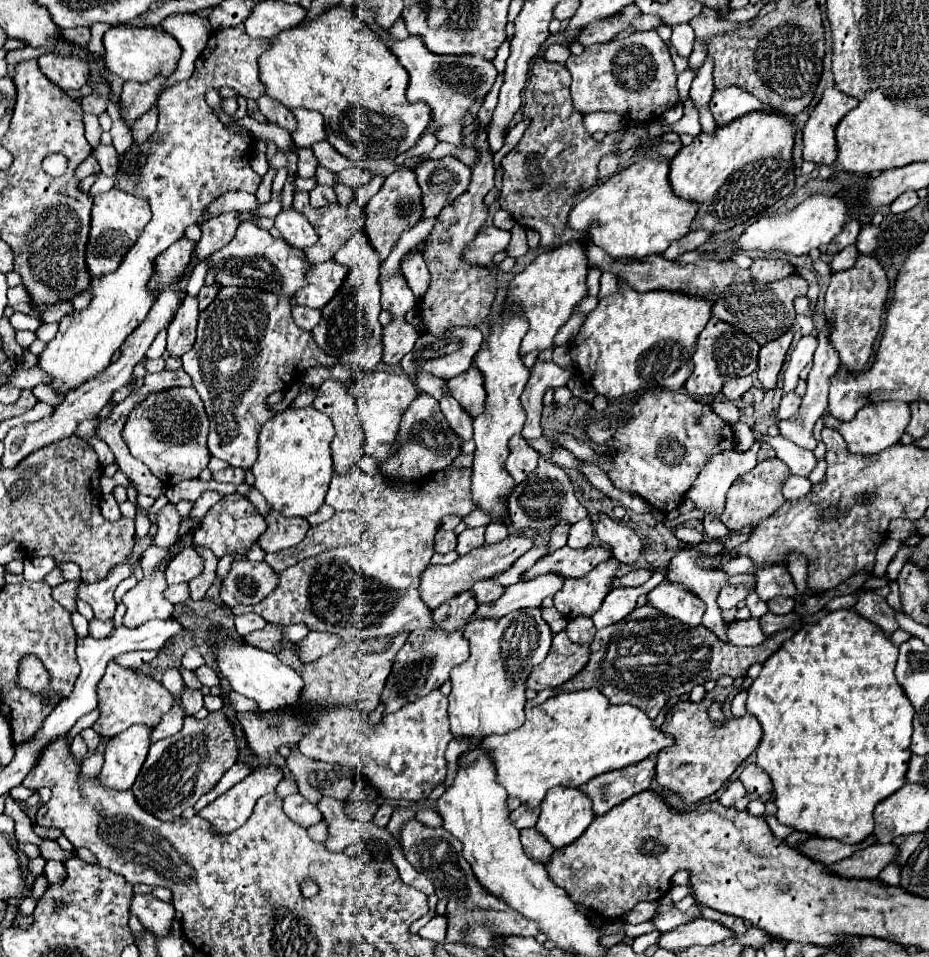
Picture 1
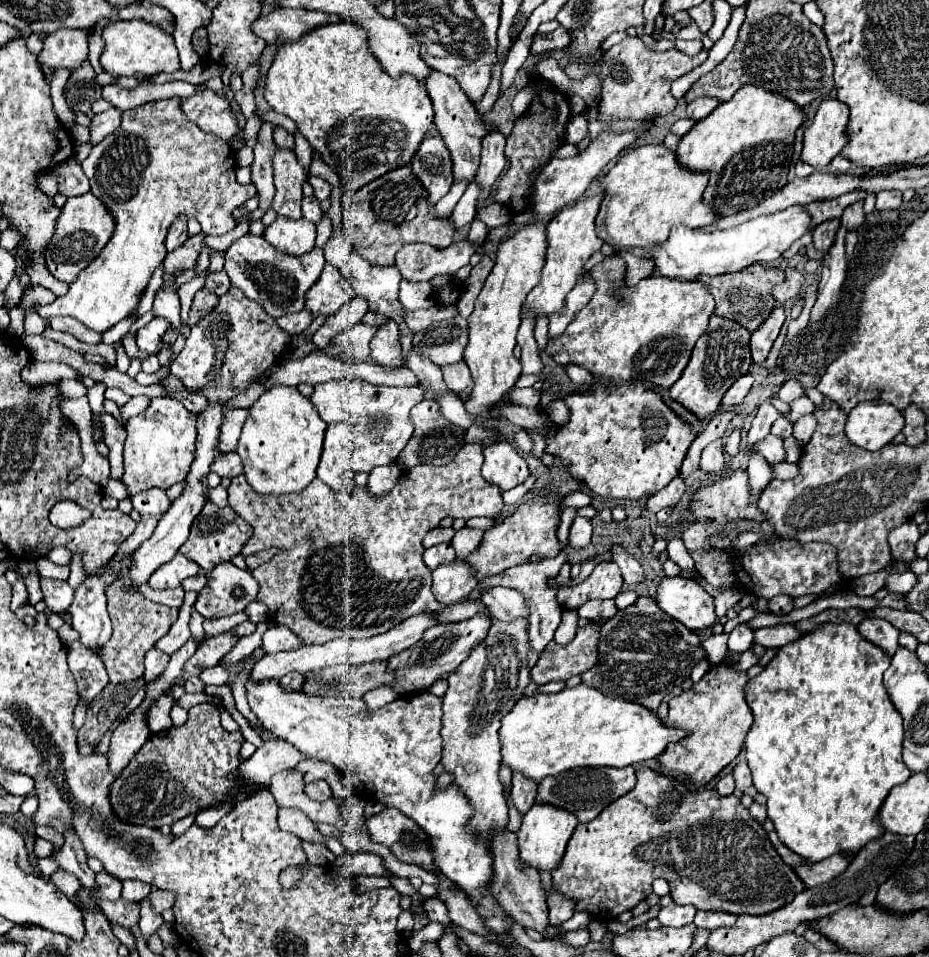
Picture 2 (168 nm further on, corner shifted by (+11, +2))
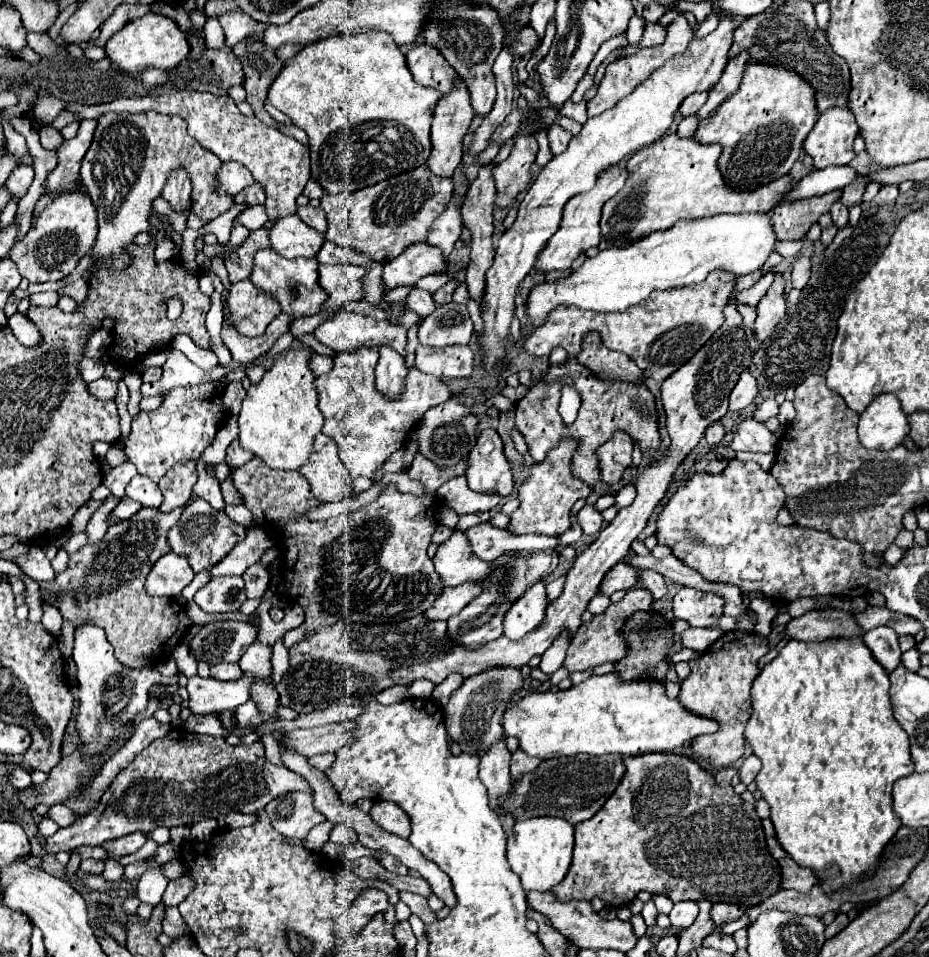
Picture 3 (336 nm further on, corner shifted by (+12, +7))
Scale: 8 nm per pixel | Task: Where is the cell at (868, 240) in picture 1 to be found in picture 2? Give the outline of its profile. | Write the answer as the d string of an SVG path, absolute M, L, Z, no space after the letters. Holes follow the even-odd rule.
M856 201L850 207L846 207L840 221L842 221L842 225L846 225L846 229L858 229L862 225L862 221L864 221L862 201Z

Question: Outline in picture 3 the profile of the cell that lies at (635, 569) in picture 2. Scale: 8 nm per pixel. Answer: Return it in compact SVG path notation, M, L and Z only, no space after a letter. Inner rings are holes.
M637 568L637 576L639 576L637 586L647 588L647 590L649 590L655 598L663 598L663 596L665 596L667 586L665 586L663 576L661 576L659 572L655 572L655 570L641 570L641 568Z

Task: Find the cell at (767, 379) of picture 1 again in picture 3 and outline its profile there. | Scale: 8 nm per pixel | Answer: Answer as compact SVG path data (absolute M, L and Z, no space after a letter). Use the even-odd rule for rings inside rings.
M777 276L769 292L757 304L757 320L755 320L755 336L759 342L765 342L775 326L785 316L785 296L783 296L783 278Z

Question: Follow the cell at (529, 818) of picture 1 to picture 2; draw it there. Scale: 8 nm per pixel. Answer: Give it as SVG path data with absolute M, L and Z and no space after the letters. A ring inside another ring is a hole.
M512 773L512 791L510 791L510 795L512 795L512 801L514 801L516 809L522 815L532 807L534 793L536 793L532 787L536 787L532 779L528 779L522 773Z

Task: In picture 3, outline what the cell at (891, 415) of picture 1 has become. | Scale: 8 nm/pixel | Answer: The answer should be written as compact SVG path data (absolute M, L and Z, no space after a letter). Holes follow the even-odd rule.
M881 394L859 414L857 436L867 450L891 450L909 432L907 416L895 394Z

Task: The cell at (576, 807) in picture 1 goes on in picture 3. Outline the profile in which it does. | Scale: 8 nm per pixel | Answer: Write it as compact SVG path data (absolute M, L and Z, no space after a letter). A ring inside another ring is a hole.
M539 816L521 820L515 824L513 834L507 838L507 860L511 870L521 878L521 886L529 890L547 892L547 888L559 884L567 874L573 852L573 826L561 818Z

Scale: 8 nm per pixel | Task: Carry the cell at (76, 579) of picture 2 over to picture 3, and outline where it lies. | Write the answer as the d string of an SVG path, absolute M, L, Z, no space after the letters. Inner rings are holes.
M107 496L105 504L97 510L89 520L85 532L87 533L87 544L95 544L105 535L108 526L107 526L107 517L111 510L119 504L117 498L113 496Z

